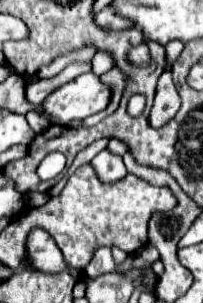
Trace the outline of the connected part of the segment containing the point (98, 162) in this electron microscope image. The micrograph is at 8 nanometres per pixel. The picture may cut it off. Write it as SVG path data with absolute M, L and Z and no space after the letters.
M107 148L93 158L91 166L93 166L97 178L99 178L101 182L109 182L109 184L119 182L119 180L125 178L125 174L127 174L127 168L125 168L121 156L111 154Z

